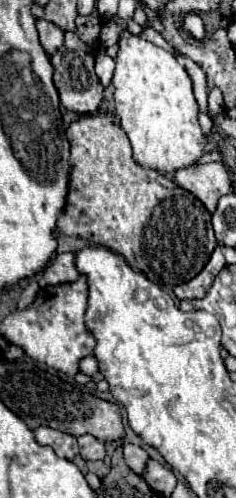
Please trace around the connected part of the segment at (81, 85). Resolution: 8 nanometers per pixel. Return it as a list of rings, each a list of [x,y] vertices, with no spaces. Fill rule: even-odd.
[[[64,32],[64,44],[54,52],[52,64],[54,64],[54,84],[60,92],[60,102],[66,110],[76,114],[94,114],[98,112],[102,104],[102,84],[98,76],[94,74],[94,56],[96,50],[82,42],[74,32]]]

